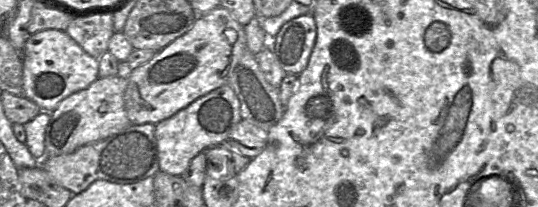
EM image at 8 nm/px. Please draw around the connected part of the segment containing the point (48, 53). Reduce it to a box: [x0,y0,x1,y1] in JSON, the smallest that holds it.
[21,30,99,111]

